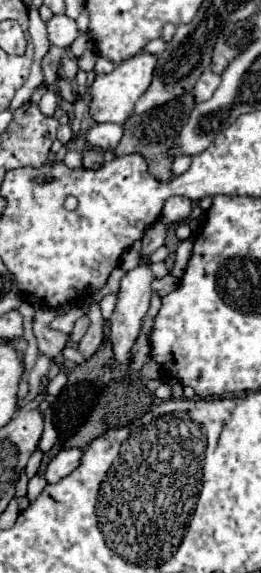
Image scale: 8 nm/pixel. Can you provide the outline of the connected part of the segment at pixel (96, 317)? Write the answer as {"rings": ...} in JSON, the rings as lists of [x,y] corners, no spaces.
{"rings":[[[92,303],[90,305],[88,319],[90,319],[90,327],[88,327],[86,335],[82,337],[82,341],[78,343],[78,351],[84,355],[84,359],[88,359],[98,349],[98,345],[104,339],[104,323],[106,321],[102,319],[102,313],[100,313],[98,303]]]}

